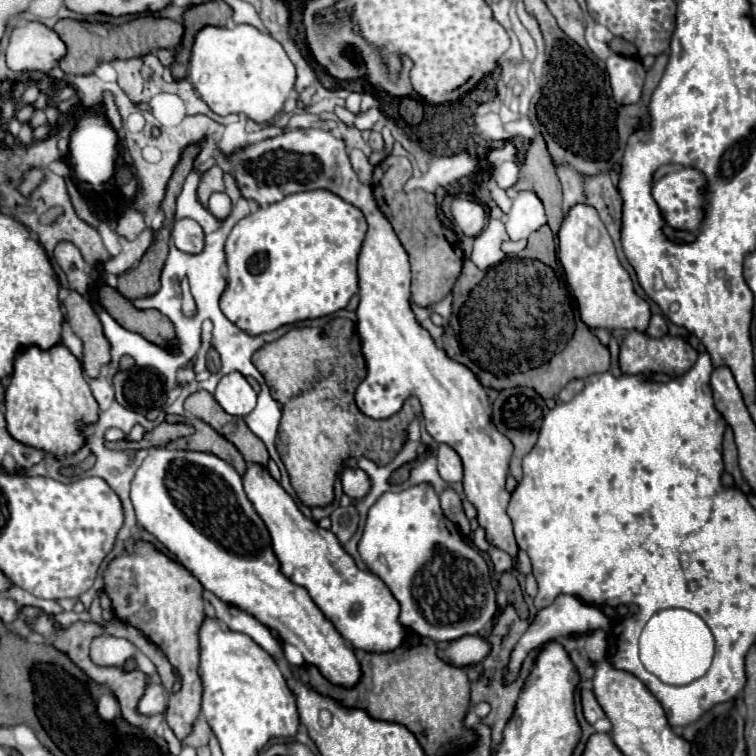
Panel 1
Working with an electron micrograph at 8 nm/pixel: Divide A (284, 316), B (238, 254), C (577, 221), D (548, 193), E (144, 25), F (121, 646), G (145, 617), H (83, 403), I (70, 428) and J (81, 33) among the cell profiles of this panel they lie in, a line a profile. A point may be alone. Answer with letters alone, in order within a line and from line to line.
A B
C
D
E J
F
G
H I

